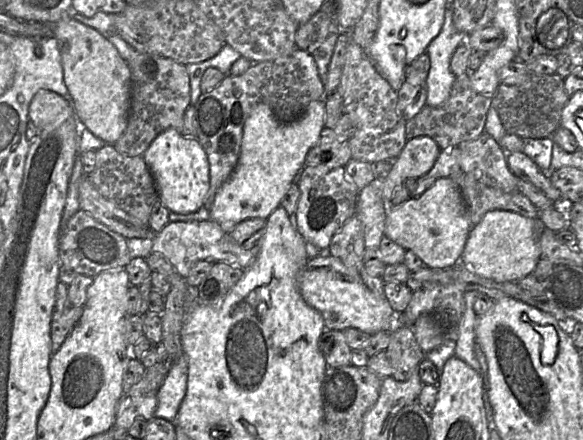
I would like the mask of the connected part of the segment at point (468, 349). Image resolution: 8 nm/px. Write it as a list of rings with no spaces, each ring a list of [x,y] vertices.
[[[468,291],[464,294],[465,309],[462,320],[456,328],[455,355],[482,375],[481,365],[475,355],[475,347],[478,344],[476,336],[478,318],[474,311],[474,303],[479,293]]]

